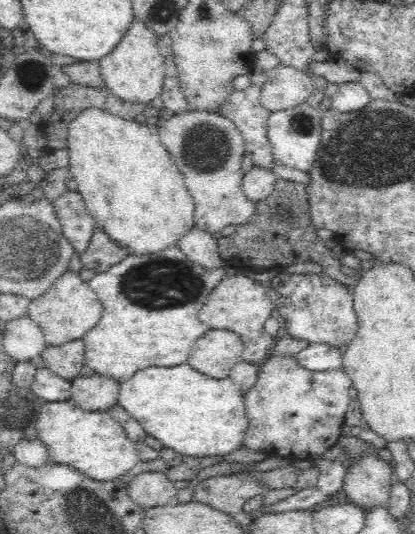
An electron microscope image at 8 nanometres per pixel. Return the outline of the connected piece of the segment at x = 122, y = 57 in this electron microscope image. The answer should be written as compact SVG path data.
M132 21L117 47L99 60L104 85L115 97L126 103L144 107L155 99L161 99L165 79L164 57L157 48L159 36L142 21Z

